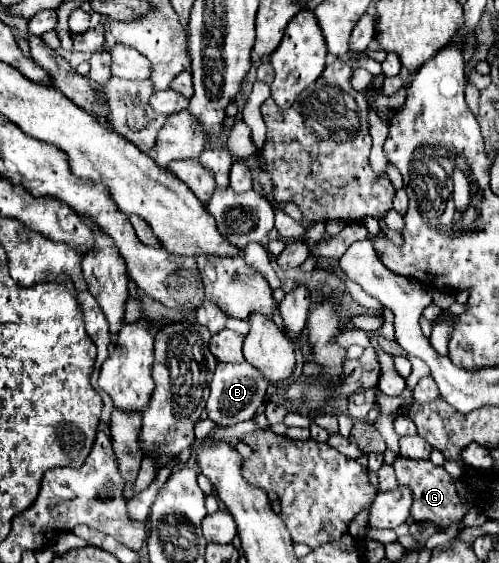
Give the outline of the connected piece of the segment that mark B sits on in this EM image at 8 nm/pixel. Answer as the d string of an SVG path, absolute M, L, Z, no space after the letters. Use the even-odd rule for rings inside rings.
M246 361L218 363L214 377L212 377L212 383L210 383L210 397L206 401L208 419L212 419L220 427L230 427L240 421L252 419L256 415L256 409L264 403L266 389L268 389L268 383L264 381L264 377Z

